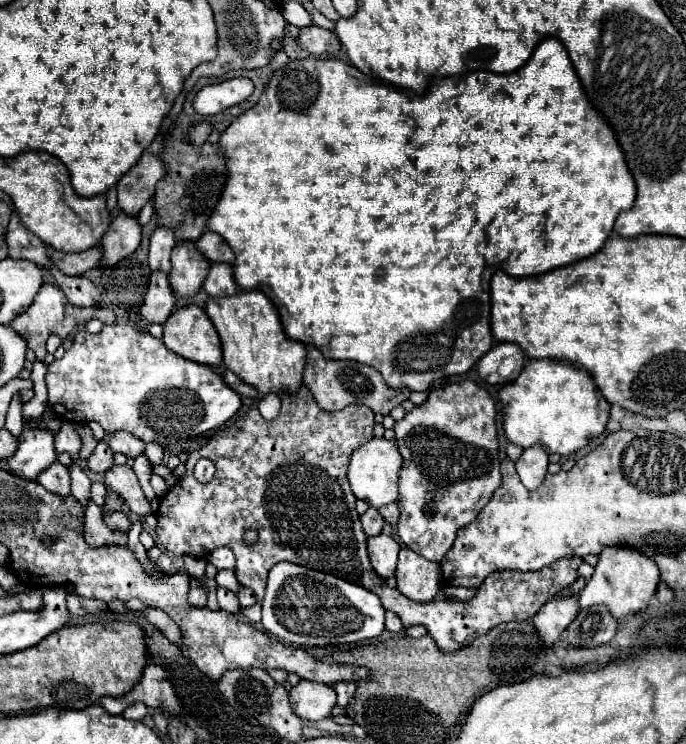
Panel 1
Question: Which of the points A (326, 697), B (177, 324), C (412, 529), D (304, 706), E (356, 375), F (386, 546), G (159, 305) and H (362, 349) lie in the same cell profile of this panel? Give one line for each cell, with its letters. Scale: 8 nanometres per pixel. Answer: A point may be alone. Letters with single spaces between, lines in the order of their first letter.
A D
B
C
E
F
G
H

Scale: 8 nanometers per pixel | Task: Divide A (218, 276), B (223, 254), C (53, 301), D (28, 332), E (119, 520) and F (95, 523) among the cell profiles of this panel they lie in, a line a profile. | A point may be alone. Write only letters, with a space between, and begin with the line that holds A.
A
B
C D
E
F

